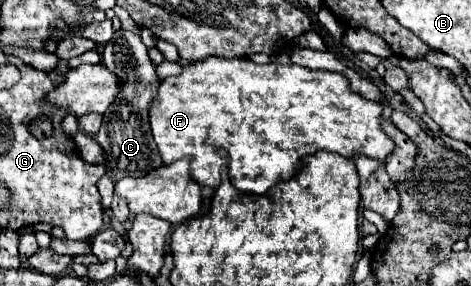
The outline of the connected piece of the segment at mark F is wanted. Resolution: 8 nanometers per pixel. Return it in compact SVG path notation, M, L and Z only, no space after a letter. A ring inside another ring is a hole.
M219 56L191 62L183 68L181 76L165 78L149 110L153 138L163 164L187 156L191 158L191 176L201 186L217 188L223 178L229 178L237 190L251 194L265 194L271 186L287 182L295 172L299 172L303 158L319 150L339 152L345 158L359 154L385 162L387 156L395 152L395 142L381 128L381 114L383 106L353 92L349 80L339 72L309 70L297 64L259 66L247 58ZM219 148L227 152L227 158L219 156Z

